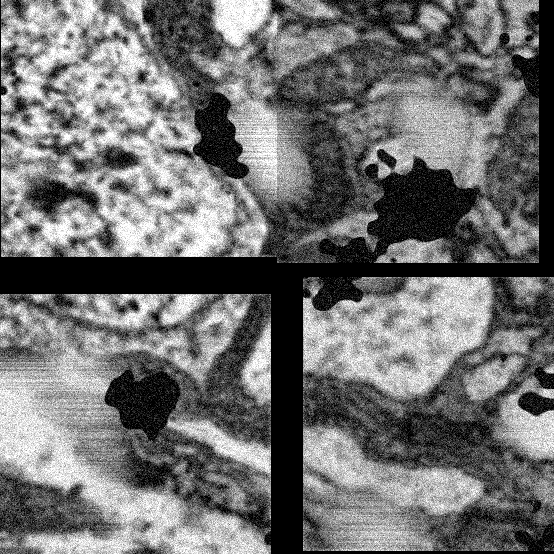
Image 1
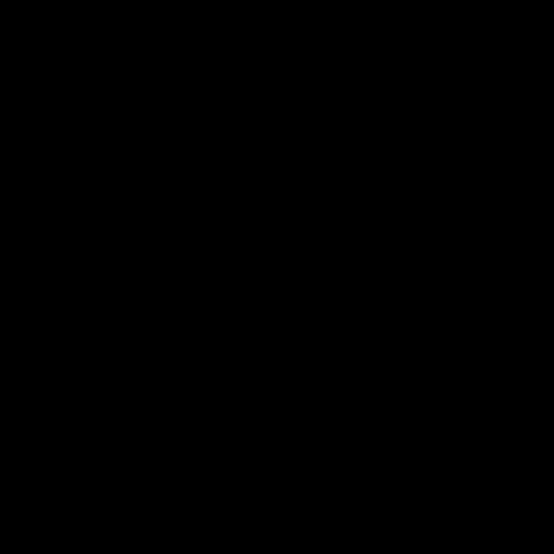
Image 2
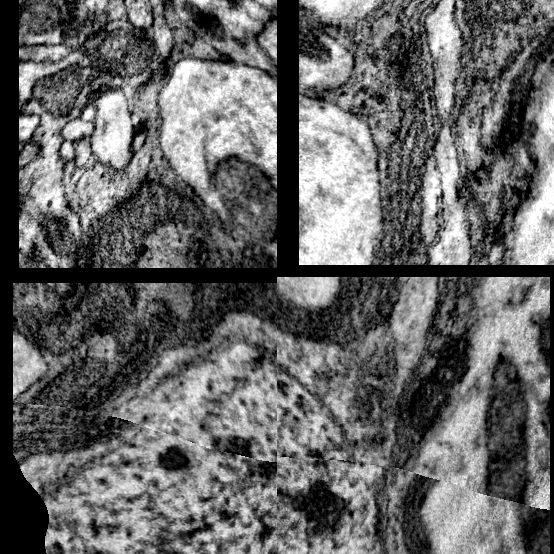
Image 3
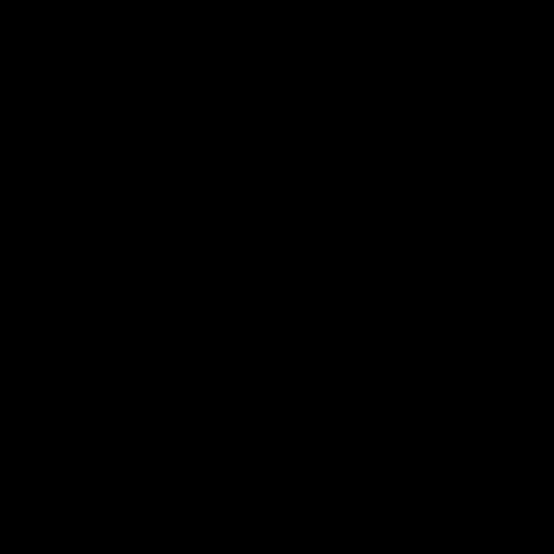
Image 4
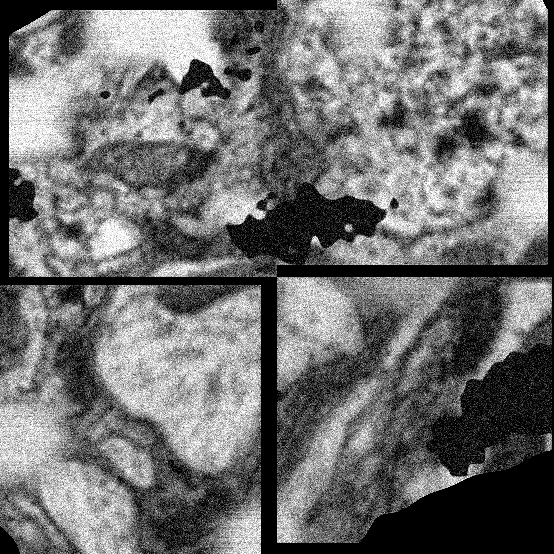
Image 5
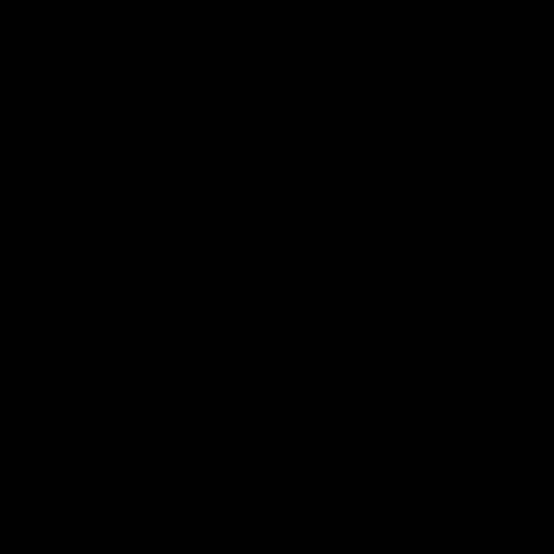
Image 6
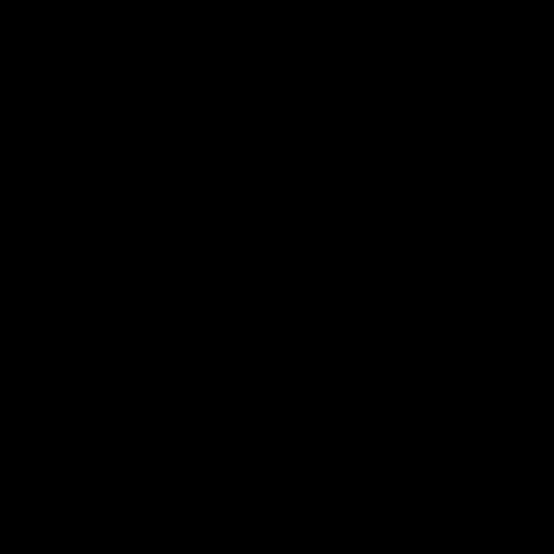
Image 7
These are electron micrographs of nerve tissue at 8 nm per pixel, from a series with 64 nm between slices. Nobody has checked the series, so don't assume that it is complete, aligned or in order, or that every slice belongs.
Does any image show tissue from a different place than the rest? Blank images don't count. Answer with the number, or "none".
none

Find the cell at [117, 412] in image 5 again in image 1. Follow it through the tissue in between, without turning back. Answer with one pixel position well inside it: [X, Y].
[512, 342]

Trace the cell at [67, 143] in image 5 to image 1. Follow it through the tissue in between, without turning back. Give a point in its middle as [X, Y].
[431, 18]

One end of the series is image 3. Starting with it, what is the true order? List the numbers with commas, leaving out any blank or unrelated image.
3, 1, 5

